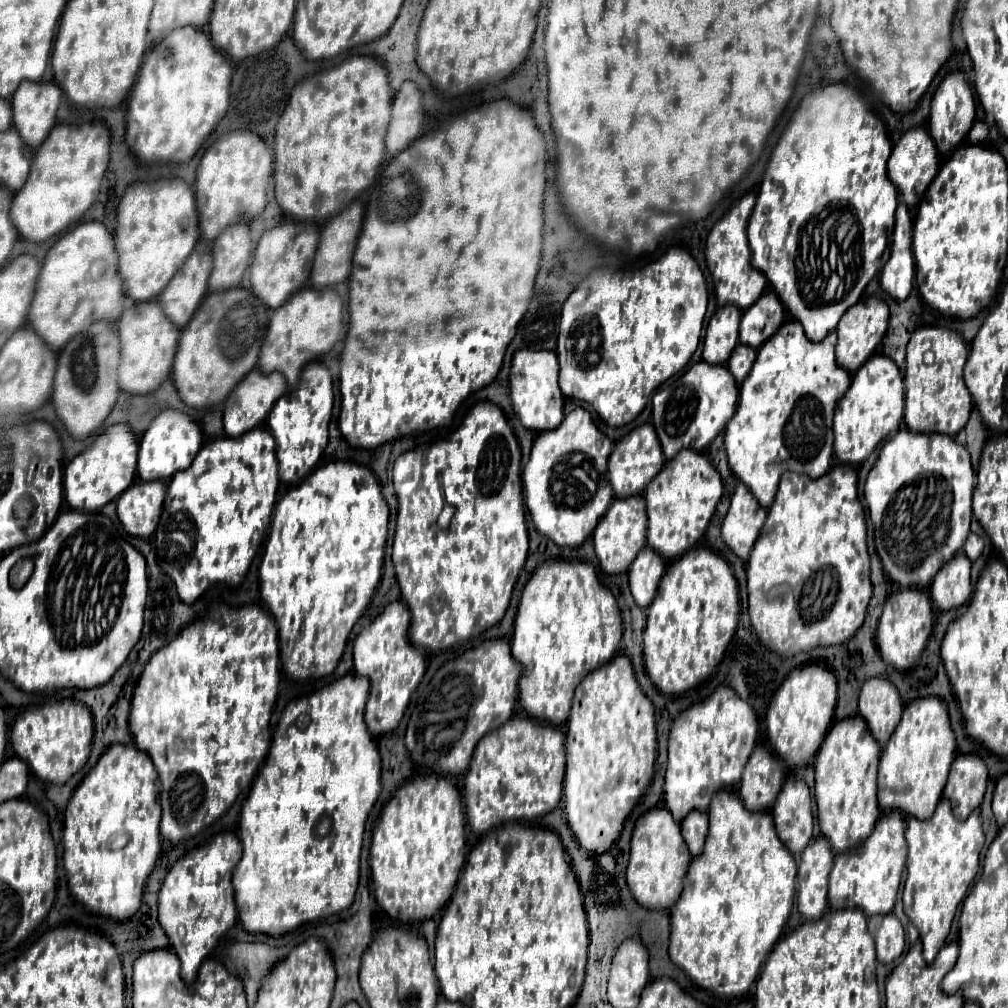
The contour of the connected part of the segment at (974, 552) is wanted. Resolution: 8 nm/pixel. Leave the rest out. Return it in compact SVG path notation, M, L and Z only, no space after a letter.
M970 533L968 535L968 541L964 543L964 555L970 561L974 561L982 553L982 549L984 549L984 539L978 533Z

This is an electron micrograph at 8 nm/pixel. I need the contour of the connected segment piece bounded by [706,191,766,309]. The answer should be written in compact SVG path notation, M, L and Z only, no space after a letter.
M746 193L728 215L724 215L710 231L706 239L706 261L714 279L714 291L718 305L736 305L740 309L748 309L766 289L766 277L758 269L752 269L752 253L748 249L746 225L752 213L752 205L756 203L756 193Z

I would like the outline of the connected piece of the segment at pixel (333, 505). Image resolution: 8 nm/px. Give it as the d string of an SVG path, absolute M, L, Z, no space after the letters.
M332 461L326 463L318 469L314 469L300 485L292 487L290 491L286 491L280 501L274 507L274 517L272 517L272 527L270 527L270 535L266 541L266 553L260 565L260 595L266 603L266 607L270 609L270 613L274 615L276 623L278 623L278 631L280 631L280 655L282 655L282 667L284 671L292 677L292 679L306 679L306 677L324 677L330 675L344 651L346 639L354 627L354 623L360 619L360 615L364 613L366 605L370 603L374 589L382 577L382 563L384 563L384 545L386 545L386 535L388 535L388 505L382 497L380 491L380 483L376 479L376 475L368 469L357 463L350 461Z

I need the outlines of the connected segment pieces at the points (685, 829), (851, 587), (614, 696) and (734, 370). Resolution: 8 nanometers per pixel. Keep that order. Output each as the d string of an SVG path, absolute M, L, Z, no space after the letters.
M692 809L692 813L688 813L684 821L680 821L680 827L682 827L682 837L688 843L690 853L694 857L700 855L704 849L706 835L708 835L708 813Z
M842 467L842 469L834 469L830 473L826 473L820 479L810 479L806 475L796 475L796 473L784 473L780 477L780 485L778 485L778 493L774 503L768 507L768 521L764 523L764 529L760 533L760 537L756 539L756 545L752 547L750 559L746 563L746 575L748 575L748 613L750 613L750 621L752 627L756 631L756 635L760 637L760 641L776 651L780 657L792 657L800 651L808 651L816 645L838 645L848 641L854 631L862 625L864 615L866 615L866 607L872 595L872 585L870 585L870 557L866 551L866 519L864 519L864 509L862 503L858 499L858 489L856 489L858 477L856 473L852 473L850 467Z
M618 655L582 679L566 727L564 817L582 849L604 853L646 791L656 761L654 705L642 693L628 657Z
M736 345L736 349L732 351L732 357L728 359L728 369L734 375L736 383L742 383L744 377L750 373L750 367L756 359L756 351L748 345Z

